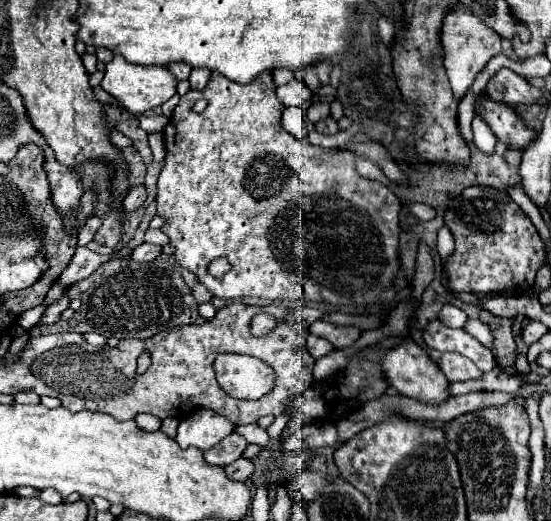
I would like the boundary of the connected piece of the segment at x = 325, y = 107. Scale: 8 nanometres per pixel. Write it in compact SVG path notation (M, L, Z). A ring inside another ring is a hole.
M319 101L319 103L313 103L309 109L307 109L307 119L311 123L319 123L323 119L327 119L331 113L329 113L329 103L327 101Z

